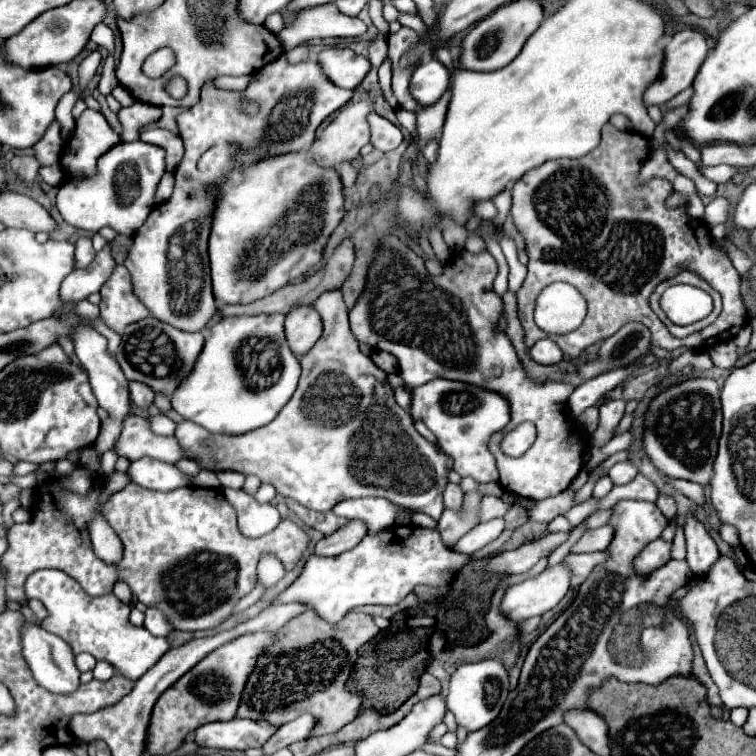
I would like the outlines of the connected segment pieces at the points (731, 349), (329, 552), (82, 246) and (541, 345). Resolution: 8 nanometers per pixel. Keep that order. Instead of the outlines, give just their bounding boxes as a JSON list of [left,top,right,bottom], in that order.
[[708,342,738,368],[314,520,368,556],[76,238,94,268],[532,338,562,364]]

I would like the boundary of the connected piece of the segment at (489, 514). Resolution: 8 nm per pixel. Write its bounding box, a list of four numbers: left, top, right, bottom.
[480,496,510,522]

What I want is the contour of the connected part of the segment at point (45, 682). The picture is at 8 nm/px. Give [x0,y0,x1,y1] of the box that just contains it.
[22,624,80,694]

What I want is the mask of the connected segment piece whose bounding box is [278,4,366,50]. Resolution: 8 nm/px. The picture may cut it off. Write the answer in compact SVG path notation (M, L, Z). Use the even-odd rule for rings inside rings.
M322 4L314 8L304 8L296 14L296 20L290 28L284 28L278 38L284 50L292 50L312 38L326 36L362 36L366 24L360 18L348 18L336 10L334 4Z

